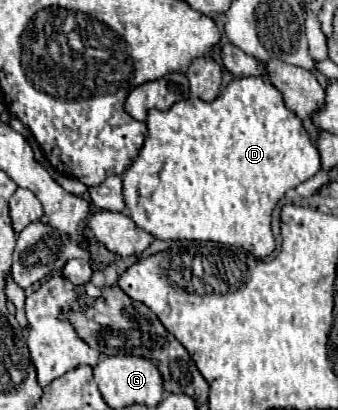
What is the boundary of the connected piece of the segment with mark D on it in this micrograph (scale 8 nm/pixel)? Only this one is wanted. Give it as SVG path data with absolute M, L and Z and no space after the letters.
M247 76L247 78L233 78L223 90L221 94L213 100L213 102L203 102L203 100L181 100L177 104L173 104L167 112L161 110L149 110L147 116L147 138L143 142L143 146L139 148L137 156L133 158L131 166L125 170L123 174L123 200L125 206L129 210L131 220L143 228L145 232L149 232L151 236L159 238L159 240L197 240L197 242L221 242L221 244L233 244L233 246L241 246L243 250L251 252L257 258L265 258L275 250L275 240L271 234L271 212L277 206L277 202L285 196L285 192L289 188L299 186L301 182L309 180L311 176L315 176L321 170L321 162L319 162L319 152L315 148L315 144L311 142L309 134L305 132L305 126L301 124L301 120L297 118L295 112L291 112L285 104L283 98L279 94L279 90L265 78L261 76Z

